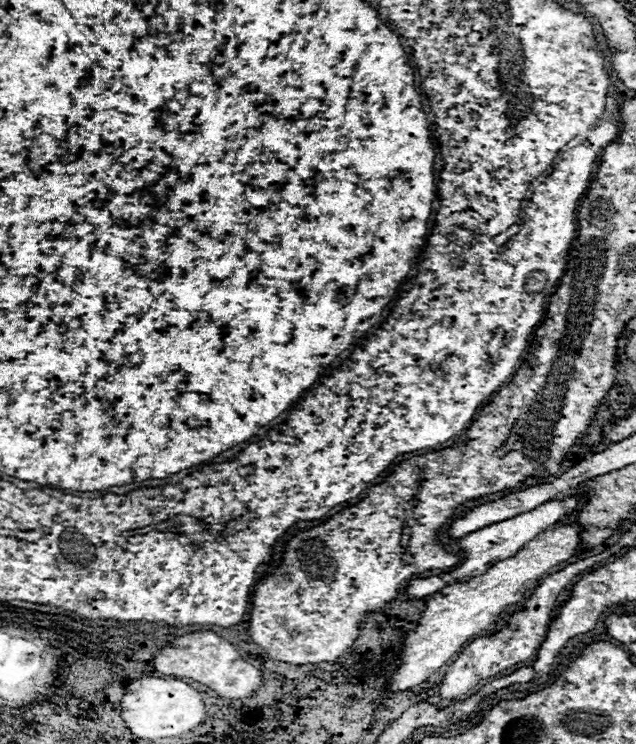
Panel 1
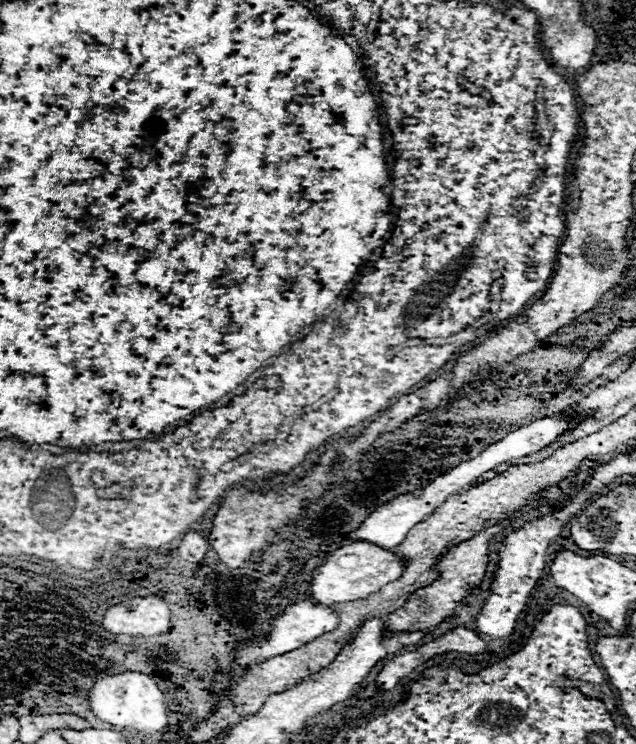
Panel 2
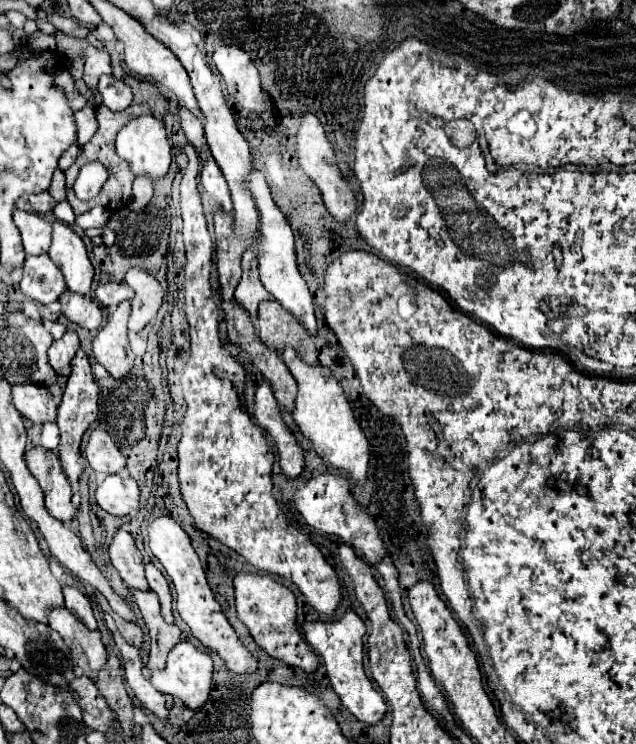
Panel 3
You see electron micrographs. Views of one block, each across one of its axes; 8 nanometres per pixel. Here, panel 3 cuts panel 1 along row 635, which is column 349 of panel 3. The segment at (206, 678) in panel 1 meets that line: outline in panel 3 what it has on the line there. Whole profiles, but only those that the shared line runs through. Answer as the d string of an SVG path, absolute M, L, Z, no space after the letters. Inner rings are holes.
M304 112L300 116L300 126L298 126L298 132L296 132L296 156L298 156L298 162L300 162L300 168L308 174L308 178L312 178L312 182L320 188L322 192L322 198L324 198L324 206L328 208L328 212L340 220L340 222L346 222L356 206L354 206L354 194L352 194L352 188L348 186L348 182L342 178L338 166L336 166L336 158L334 158L334 150L332 150L332 144L328 142L326 138L326 132L320 124L320 120L310 114L310 112Z

